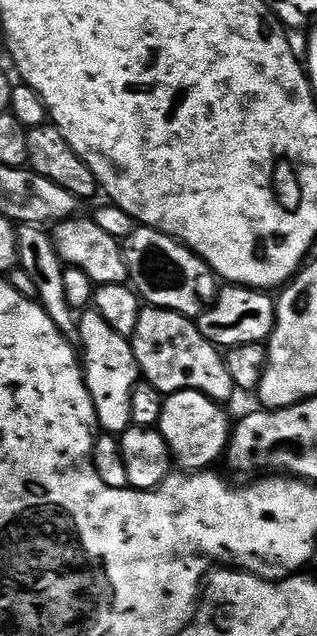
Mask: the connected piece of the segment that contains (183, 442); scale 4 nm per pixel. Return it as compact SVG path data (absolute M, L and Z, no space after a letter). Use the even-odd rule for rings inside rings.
M179 391L165 397L160 431L169 448L170 458L182 470L205 471L217 460L222 460L231 436L231 420L222 406L199 391Z

